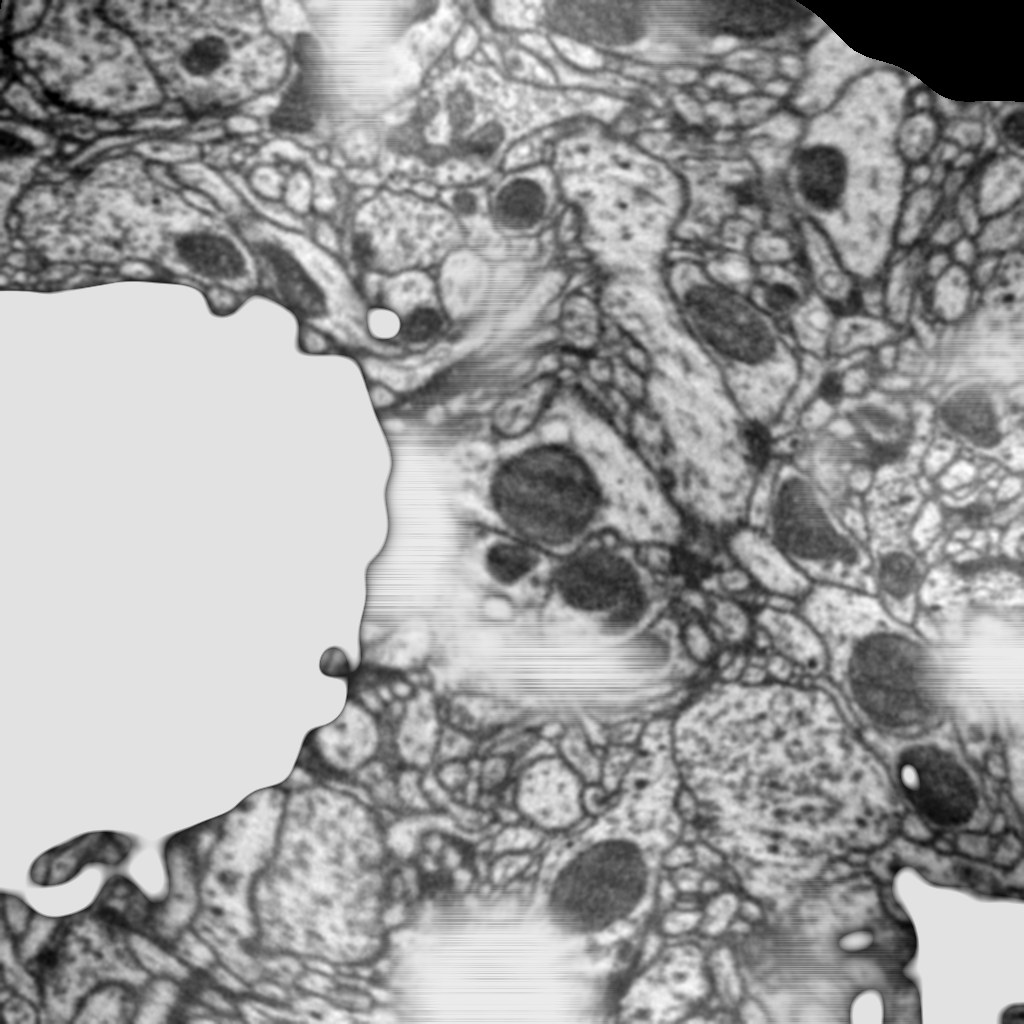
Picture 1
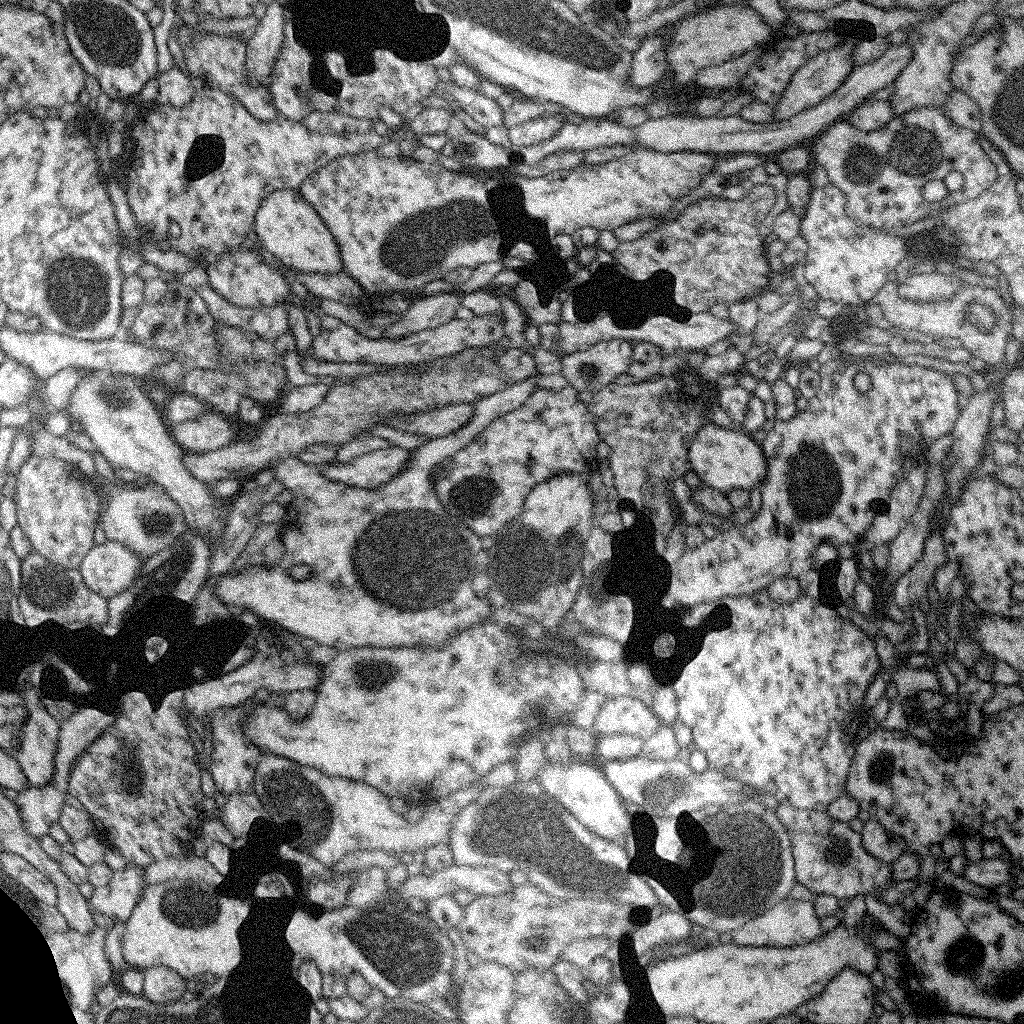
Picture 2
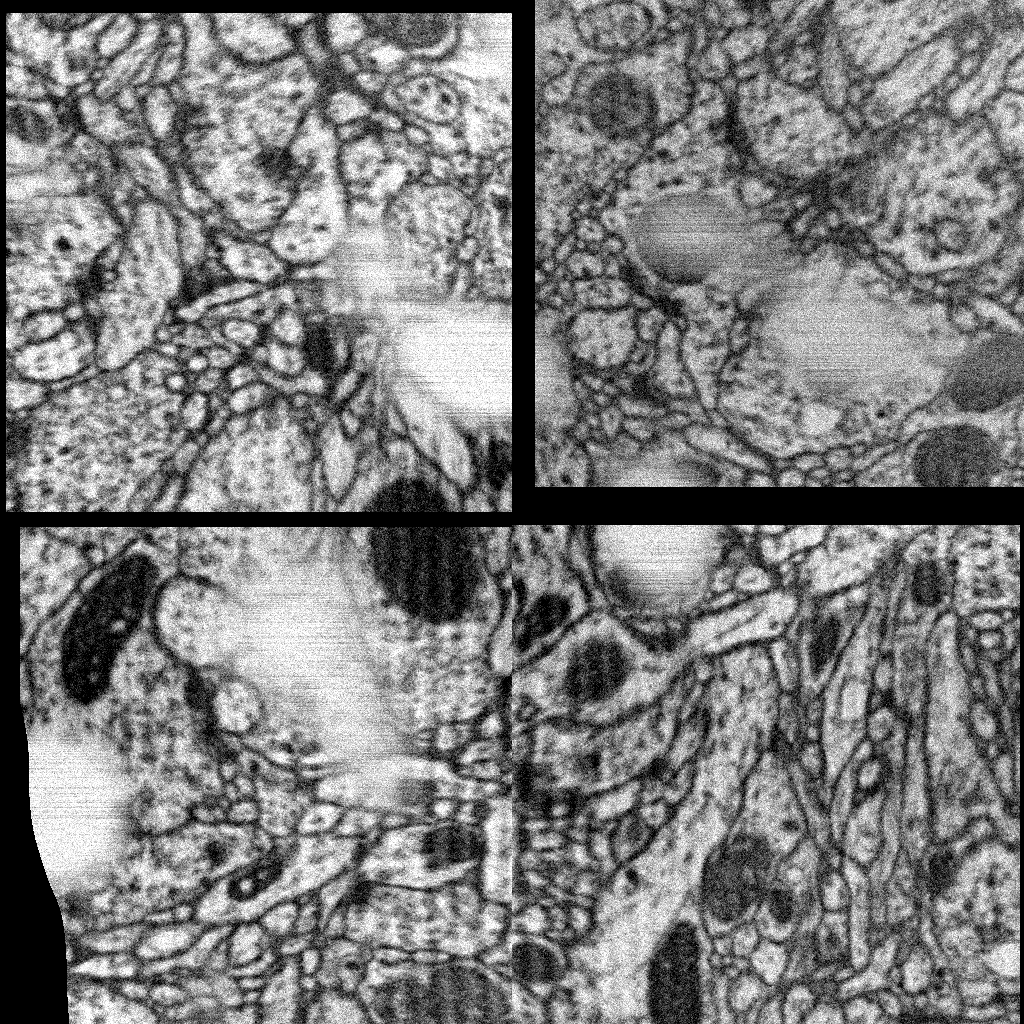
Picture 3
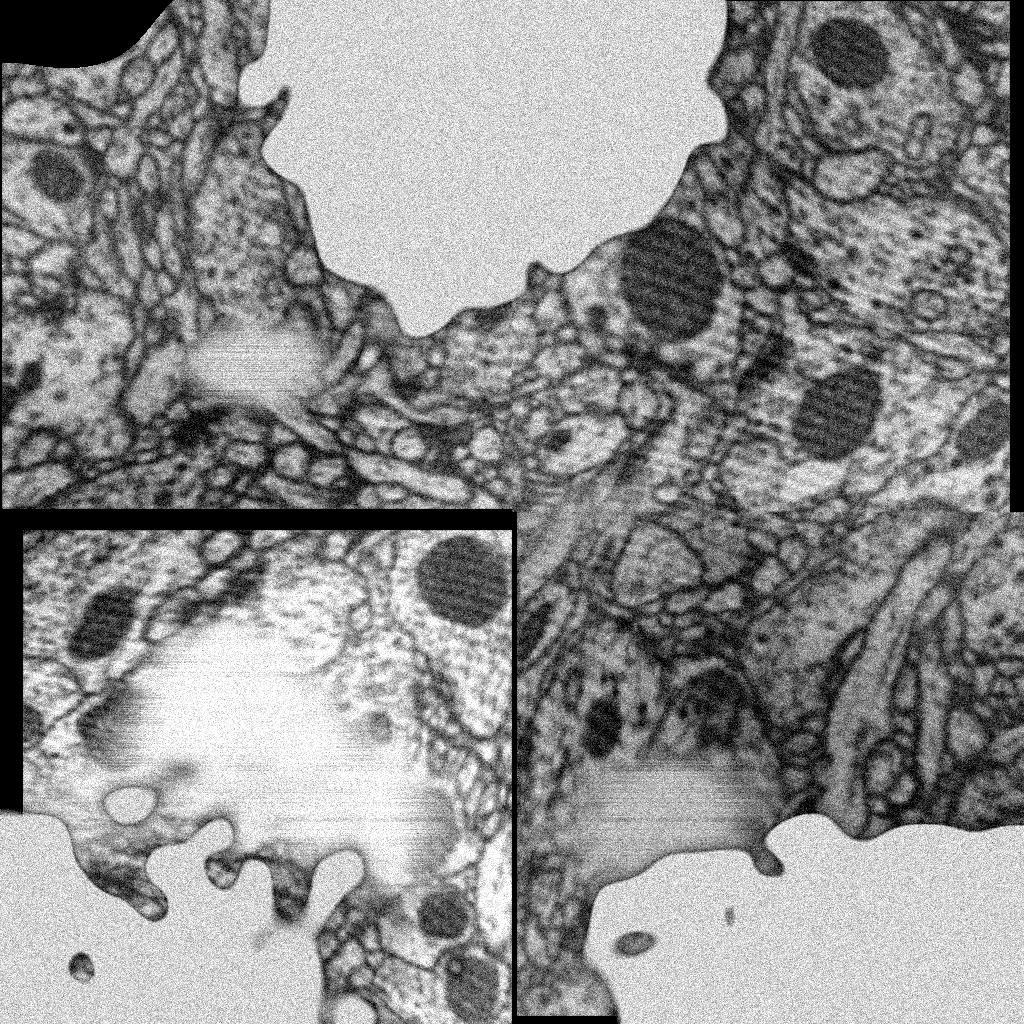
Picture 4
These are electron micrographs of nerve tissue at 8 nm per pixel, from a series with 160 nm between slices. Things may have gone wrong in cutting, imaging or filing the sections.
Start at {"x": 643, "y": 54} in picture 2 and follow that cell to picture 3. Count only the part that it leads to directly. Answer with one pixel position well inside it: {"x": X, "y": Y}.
{"x": 249, "y": 262}

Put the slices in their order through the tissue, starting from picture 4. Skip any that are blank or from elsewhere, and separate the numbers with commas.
4, 3, 1, 2

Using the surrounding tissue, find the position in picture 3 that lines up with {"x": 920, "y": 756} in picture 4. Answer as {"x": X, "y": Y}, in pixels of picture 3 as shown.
{"x": 896, "y": 717}

